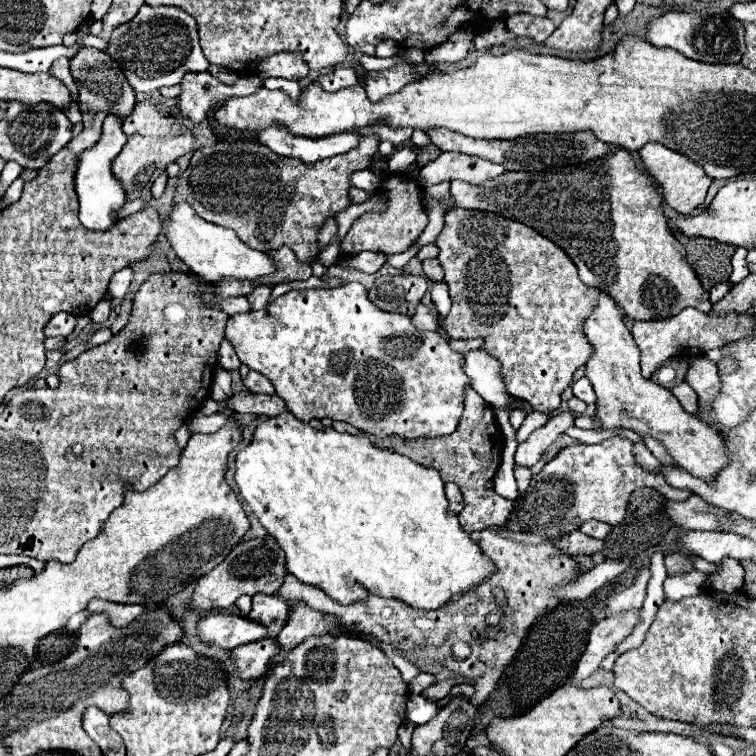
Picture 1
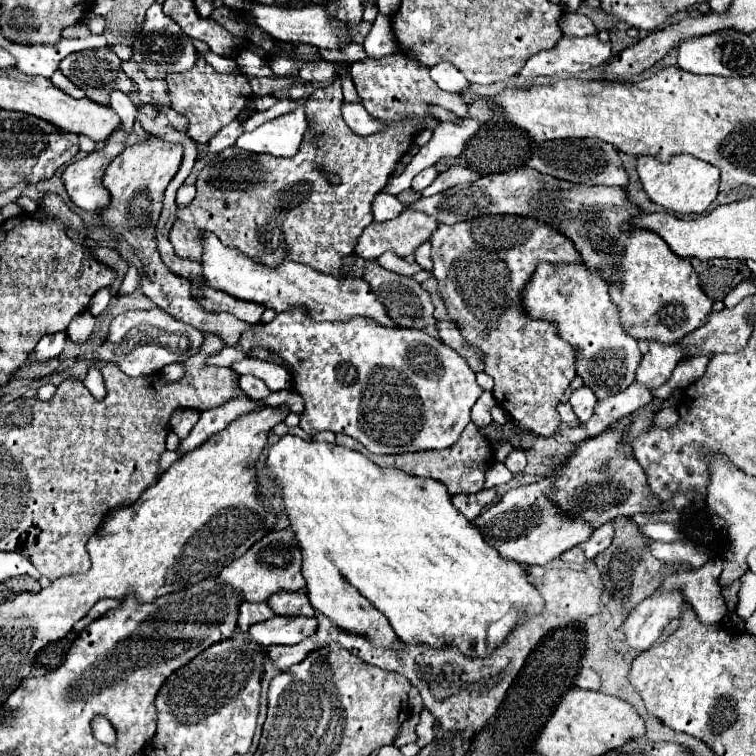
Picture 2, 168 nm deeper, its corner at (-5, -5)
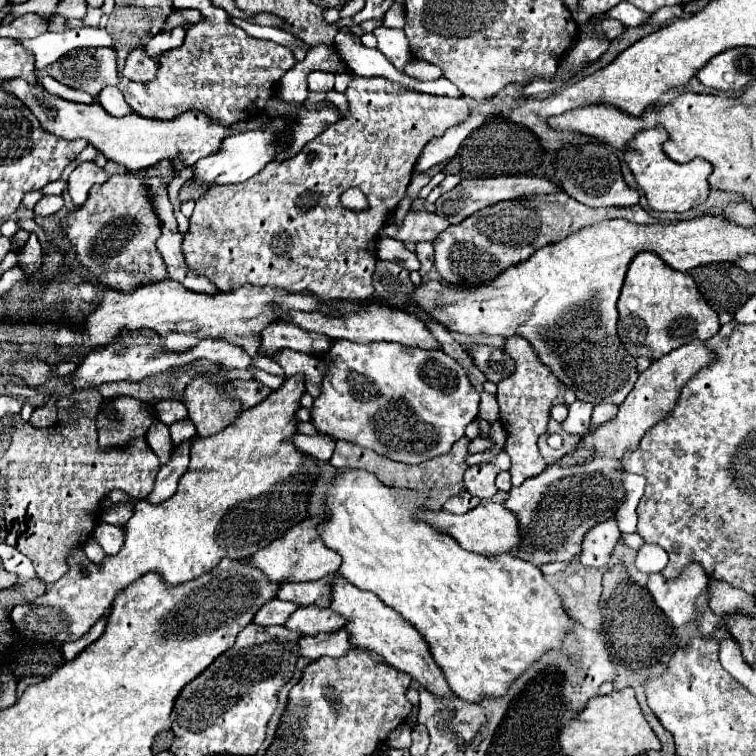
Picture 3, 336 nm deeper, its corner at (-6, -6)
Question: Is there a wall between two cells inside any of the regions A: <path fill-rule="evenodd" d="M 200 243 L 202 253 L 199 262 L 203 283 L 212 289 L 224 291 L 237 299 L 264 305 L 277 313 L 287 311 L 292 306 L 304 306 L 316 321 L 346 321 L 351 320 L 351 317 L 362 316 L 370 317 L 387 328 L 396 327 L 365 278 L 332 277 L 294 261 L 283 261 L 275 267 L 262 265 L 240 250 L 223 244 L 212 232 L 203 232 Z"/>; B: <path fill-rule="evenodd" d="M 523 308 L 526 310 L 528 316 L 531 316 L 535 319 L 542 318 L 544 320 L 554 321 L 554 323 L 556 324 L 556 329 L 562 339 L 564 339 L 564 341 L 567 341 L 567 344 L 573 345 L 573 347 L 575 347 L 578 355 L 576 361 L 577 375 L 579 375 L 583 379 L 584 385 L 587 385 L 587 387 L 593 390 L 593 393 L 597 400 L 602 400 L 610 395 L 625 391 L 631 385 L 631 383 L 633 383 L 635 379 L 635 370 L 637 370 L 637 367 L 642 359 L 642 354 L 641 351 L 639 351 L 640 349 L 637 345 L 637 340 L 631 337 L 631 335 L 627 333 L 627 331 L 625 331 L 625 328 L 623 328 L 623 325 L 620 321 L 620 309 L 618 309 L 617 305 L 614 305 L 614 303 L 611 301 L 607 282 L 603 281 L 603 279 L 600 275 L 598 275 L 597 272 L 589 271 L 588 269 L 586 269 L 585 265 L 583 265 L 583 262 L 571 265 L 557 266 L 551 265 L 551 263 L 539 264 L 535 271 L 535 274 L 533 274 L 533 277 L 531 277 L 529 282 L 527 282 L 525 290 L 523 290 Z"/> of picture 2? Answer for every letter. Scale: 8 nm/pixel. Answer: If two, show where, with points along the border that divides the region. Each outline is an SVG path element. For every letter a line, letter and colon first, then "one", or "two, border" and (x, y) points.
A: one
B: one

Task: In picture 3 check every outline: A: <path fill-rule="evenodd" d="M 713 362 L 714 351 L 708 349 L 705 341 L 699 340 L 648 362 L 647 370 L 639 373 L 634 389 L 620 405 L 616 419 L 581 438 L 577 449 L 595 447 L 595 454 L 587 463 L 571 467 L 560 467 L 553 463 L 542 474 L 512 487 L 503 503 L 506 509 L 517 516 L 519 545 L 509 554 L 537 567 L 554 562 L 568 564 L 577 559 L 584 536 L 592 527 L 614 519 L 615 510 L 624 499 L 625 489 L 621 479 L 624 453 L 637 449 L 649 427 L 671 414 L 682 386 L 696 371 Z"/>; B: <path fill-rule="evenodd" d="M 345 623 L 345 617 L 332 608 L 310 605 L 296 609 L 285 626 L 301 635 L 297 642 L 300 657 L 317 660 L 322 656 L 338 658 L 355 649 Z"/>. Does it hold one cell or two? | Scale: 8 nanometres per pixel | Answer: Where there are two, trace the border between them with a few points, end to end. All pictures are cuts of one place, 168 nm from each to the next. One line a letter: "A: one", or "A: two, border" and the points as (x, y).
A: one
B: two, border (344, 629), (318, 632), (301, 637)

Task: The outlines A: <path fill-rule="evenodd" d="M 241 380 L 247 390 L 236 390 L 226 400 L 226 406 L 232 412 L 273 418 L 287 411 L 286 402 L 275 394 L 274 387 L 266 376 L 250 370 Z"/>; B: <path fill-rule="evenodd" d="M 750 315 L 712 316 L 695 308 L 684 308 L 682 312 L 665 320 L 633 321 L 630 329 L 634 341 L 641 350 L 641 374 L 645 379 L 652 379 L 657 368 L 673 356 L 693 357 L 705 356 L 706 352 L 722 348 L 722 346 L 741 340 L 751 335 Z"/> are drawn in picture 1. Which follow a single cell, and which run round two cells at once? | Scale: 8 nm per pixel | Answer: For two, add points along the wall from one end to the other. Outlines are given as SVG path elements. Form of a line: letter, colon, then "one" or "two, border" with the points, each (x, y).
A: two, border (247, 390), (261, 392), (274, 394)
B: one

